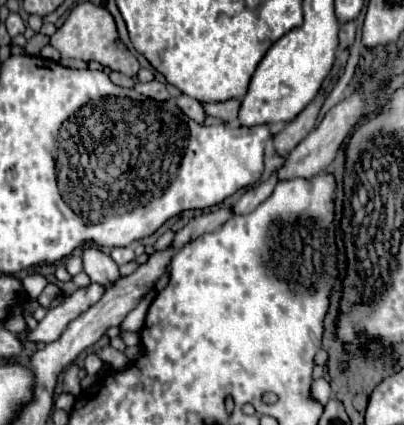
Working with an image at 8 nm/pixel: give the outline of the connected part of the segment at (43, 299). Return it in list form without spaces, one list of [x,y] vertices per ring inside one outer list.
[[[49,283],[49,285],[43,289],[43,293],[39,295],[39,299],[37,299],[37,301],[39,301],[39,305],[43,305],[43,307],[51,309],[51,307],[59,305],[63,299],[65,299],[65,295],[61,293],[61,289],[59,289],[57,285]]]

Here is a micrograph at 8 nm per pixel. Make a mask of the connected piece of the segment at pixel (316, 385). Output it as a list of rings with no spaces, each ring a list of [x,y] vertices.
[[[323,377],[315,379],[313,385],[311,385],[311,395],[325,405],[329,401],[329,397],[331,397],[331,385],[329,385],[329,381],[323,379]]]

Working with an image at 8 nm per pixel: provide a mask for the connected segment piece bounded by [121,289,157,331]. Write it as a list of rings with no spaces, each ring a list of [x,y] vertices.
[[[151,289],[151,291],[139,301],[139,305],[125,317],[125,321],[121,323],[121,329],[127,329],[127,331],[139,331],[139,329],[143,327],[145,313],[147,313],[147,309],[149,309],[149,305],[151,305],[151,301],[153,301],[155,295],[157,295],[157,291]]]

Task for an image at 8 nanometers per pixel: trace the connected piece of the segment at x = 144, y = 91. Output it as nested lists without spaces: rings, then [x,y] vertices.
[[[159,81],[137,83],[137,85],[135,85],[135,91],[141,93],[141,95],[145,95],[145,97],[151,97],[151,99],[155,99],[155,101],[167,101],[167,99],[169,99],[169,93],[167,93],[165,85],[159,83]]]

